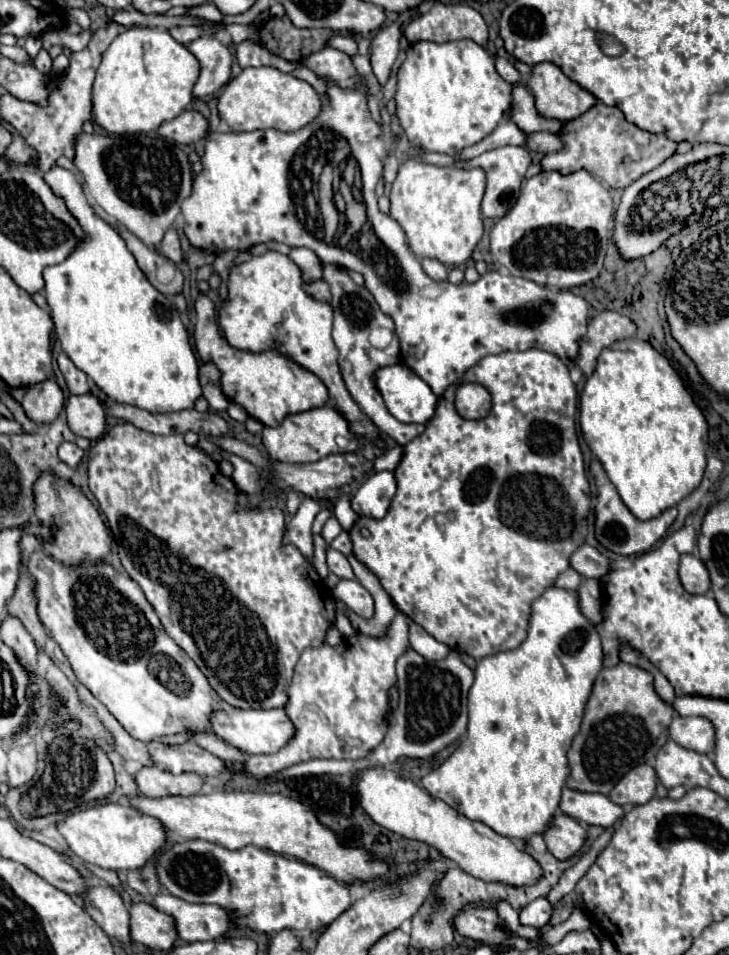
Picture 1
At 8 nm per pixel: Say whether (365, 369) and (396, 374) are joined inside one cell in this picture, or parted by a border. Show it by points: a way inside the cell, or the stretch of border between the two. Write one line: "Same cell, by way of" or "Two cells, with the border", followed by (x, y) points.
Two cells, with the border (400, 362), (396, 365), (379, 369), (376, 372), (377, 389), (380, 389), (383, 401), (389, 413), (395, 419), (398, 419), (401, 423), (425, 424)

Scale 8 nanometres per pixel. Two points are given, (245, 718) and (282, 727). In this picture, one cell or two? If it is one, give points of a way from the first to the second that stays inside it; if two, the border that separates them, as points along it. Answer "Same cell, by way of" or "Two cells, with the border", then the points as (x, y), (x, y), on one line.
Same cell, by way of (264, 727)

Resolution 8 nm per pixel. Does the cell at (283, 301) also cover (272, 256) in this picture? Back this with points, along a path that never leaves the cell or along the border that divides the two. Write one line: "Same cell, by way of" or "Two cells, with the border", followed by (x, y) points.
Same cell, by way of (264, 281)

